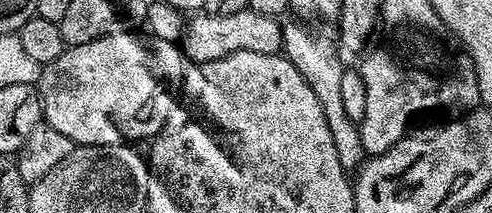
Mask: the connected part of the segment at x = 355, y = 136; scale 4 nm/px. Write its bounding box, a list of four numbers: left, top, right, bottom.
[282,23,368,171]

